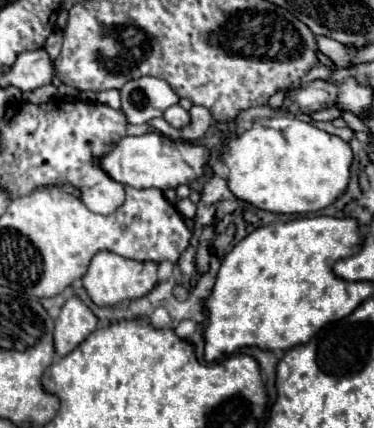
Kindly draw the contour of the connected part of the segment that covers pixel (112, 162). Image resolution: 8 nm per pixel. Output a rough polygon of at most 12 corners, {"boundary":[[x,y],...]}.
{"boundary":[[159,132],[125,136],[95,160],[115,182],[177,188],[209,152]]}

